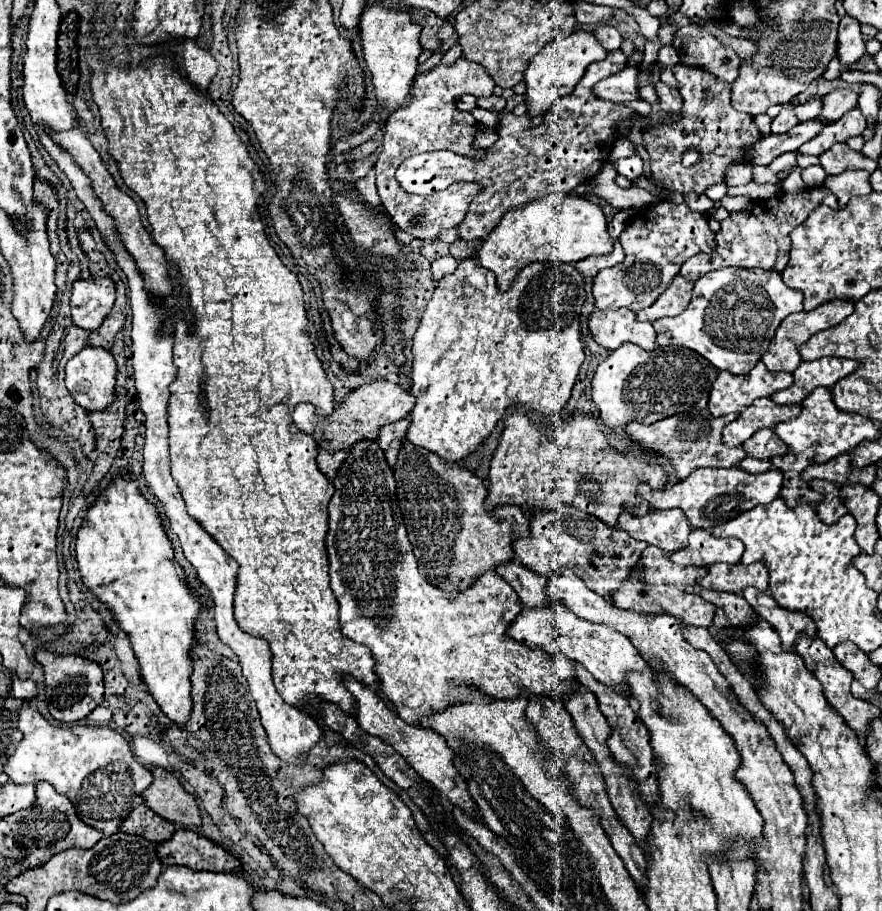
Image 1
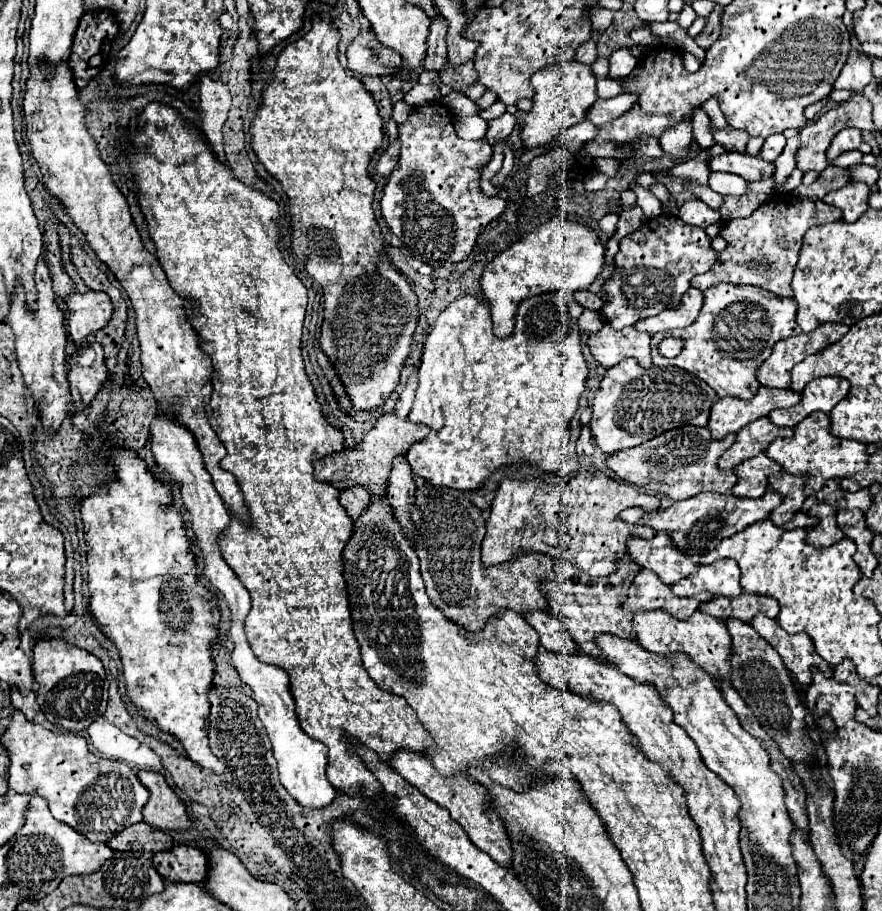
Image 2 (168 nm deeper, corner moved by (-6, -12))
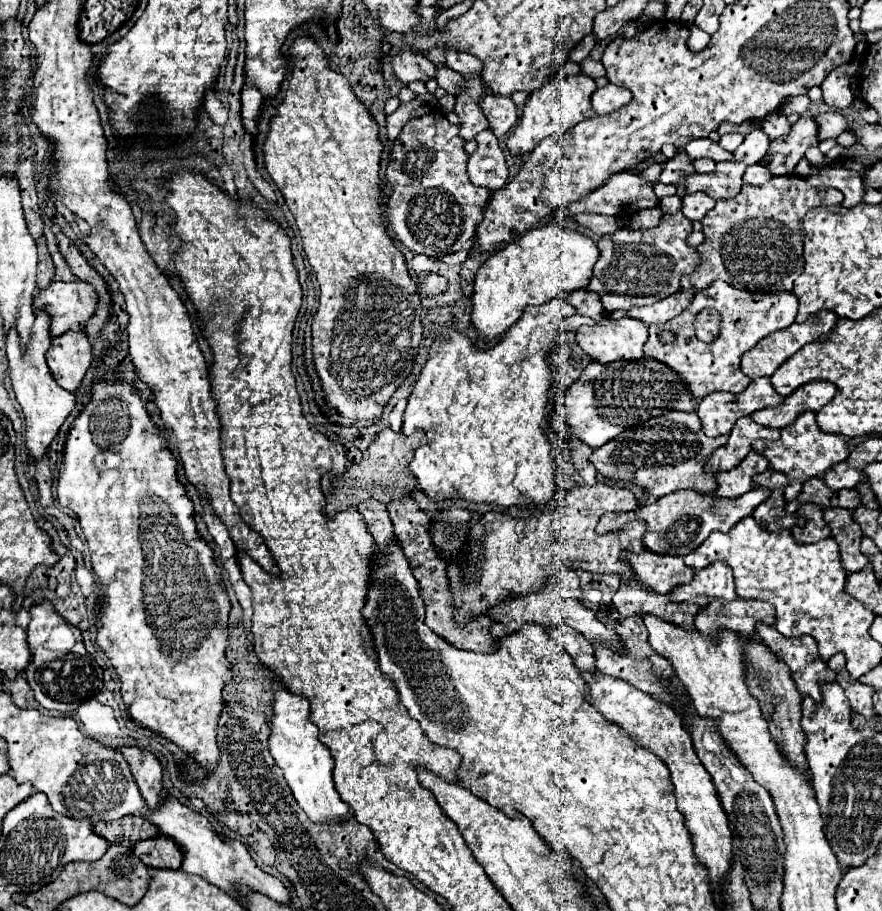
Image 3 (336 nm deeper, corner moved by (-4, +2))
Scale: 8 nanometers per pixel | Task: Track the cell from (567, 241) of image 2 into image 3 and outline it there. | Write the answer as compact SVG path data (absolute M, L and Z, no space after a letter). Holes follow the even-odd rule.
M558 224L528 230L526 236L490 256L476 272L472 326L478 330L478 336L484 342L498 338L520 320L526 306L540 306L552 298L568 298L574 290L586 288L598 256L598 248L588 236L564 230Z

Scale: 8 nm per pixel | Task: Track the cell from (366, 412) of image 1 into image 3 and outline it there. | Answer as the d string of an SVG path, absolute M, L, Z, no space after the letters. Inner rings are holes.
M390 428L382 430L378 438L370 444L370 448L364 452L364 458L360 464L348 466L346 474L342 476L334 476L334 474L322 476L322 492L326 496L326 514L334 516L336 512L342 512L346 508L358 508L358 504L368 498L376 498L384 504L390 504L390 500L396 500L398 496L412 494L416 490L418 480L410 472L410 460L414 458L414 450L422 444L426 444L426 436L422 436L422 432L416 432L412 438L406 438L402 432L396 434Z

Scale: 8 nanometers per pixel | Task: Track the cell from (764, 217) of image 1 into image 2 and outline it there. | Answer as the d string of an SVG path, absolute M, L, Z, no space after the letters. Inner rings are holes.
M774 194L762 206L758 206L748 218L736 218L722 224L720 236L728 242L726 250L718 256L708 274L692 278L692 286L706 290L720 282L750 284L770 290L776 296L792 296L792 272L802 248L802 236L808 228L840 220L842 214L836 206L828 206L822 200L796 198L794 194Z

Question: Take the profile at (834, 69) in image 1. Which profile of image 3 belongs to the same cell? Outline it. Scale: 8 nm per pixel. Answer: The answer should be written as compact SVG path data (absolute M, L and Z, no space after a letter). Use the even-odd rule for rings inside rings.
M799 95L786 101L781 110L786 116L792 113L802 115L808 110L810 103L811 100L806 95Z

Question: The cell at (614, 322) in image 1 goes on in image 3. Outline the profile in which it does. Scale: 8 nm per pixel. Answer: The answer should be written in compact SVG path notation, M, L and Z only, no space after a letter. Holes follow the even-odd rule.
M604 316L594 326L582 326L576 332L578 346L600 364L610 364L616 360L640 360L644 356L642 346L646 338L646 324L628 316L622 320Z

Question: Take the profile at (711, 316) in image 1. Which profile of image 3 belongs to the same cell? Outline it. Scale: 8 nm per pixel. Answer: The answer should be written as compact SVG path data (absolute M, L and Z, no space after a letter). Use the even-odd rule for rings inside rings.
M714 282L710 288L696 292L690 308L676 316L674 320L658 326L648 326L648 340L644 344L644 354L648 358L654 358L670 370L674 370L680 380L690 388L690 394L694 394L694 400L702 400L712 392L742 392L750 378L740 372L740 358L746 350L754 348L764 336L776 330L784 330L790 324L794 324L798 312L798 298L792 292L774 292L774 294L762 294L762 292L748 292L748 290L736 290L730 284ZM714 308L722 316L722 330L716 342L704 344L694 336L694 316L704 310ZM670 330L674 334L674 340L670 344L662 344L658 340L658 332Z

